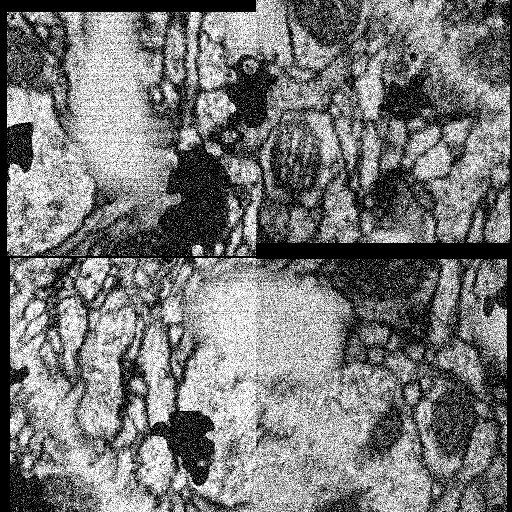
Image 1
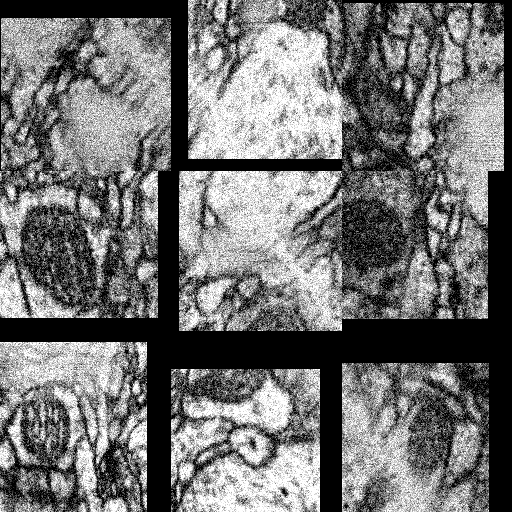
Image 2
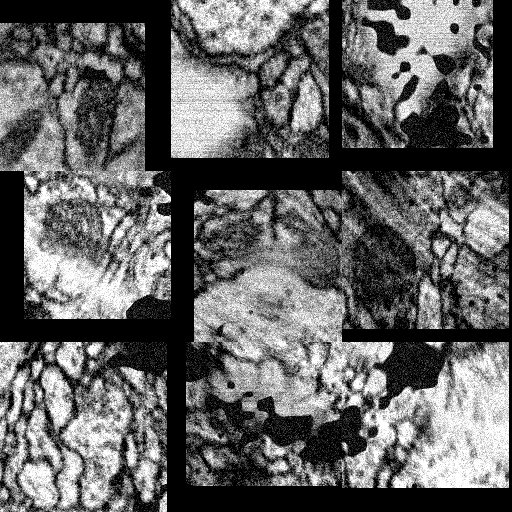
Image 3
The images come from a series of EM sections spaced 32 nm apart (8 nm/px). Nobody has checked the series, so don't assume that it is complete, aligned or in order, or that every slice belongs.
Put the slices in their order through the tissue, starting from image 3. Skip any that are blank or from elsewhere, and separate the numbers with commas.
3, 2, 1

